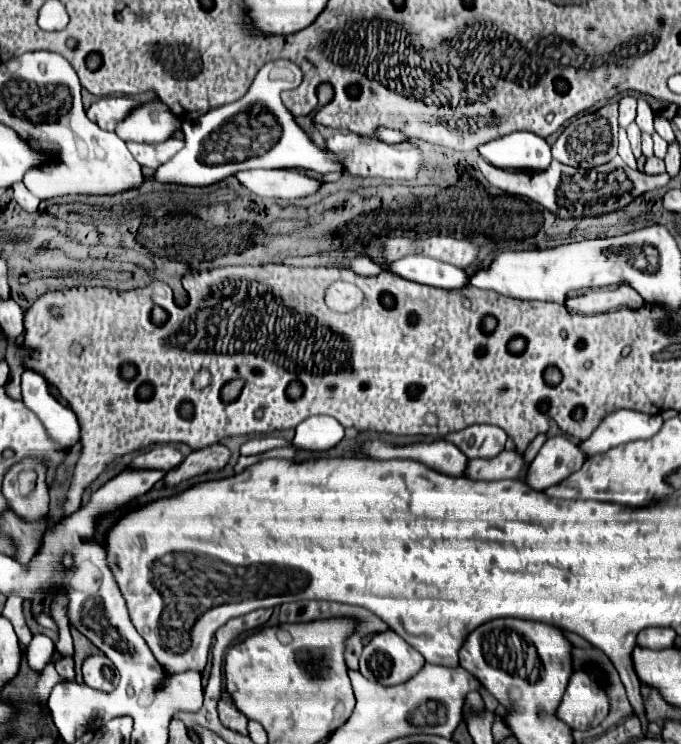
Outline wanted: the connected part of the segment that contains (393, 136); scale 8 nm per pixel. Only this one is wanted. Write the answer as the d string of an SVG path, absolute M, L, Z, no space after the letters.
M378 127L374 131L374 135L370 135L368 139L374 139L374 141L382 141L382 143L390 143L390 145L396 145L396 143L404 143L404 141L410 141L410 137L398 129L388 129L388 127Z

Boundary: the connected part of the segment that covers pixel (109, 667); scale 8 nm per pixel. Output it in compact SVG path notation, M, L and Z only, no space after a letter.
M106 655L88 657L84 661L82 673L84 673L86 685L90 685L94 689L102 689L102 691L112 691L120 679L118 669L114 667L114 663Z

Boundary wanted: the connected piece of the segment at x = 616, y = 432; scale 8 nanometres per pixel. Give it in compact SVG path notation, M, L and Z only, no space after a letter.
M618 409L604 417L602 425L594 429L594 433L583 441L582 452L604 453L616 445L638 441L638 439L650 439L654 437L662 427L660 415L646 415L630 409Z

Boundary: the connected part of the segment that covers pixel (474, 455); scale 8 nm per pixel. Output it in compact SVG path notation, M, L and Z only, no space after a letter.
M470 425L462 431L446 437L452 441L468 459L492 459L504 451L508 435L496 425Z

